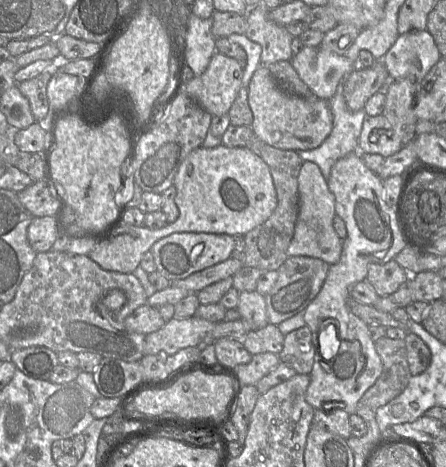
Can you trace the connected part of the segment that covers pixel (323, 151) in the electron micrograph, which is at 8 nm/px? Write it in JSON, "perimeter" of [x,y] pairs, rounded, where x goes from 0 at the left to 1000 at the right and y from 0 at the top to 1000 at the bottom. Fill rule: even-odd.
{"perimeter":[[[760,186],[753,201],[733,216],[747,248],[740,287],[713,315],[666,323],[682,345],[709,349],[731,385],[758,340],[780,328],[805,325],[805,289],[823,246],[814,231],[803,238],[785,236]]]}

